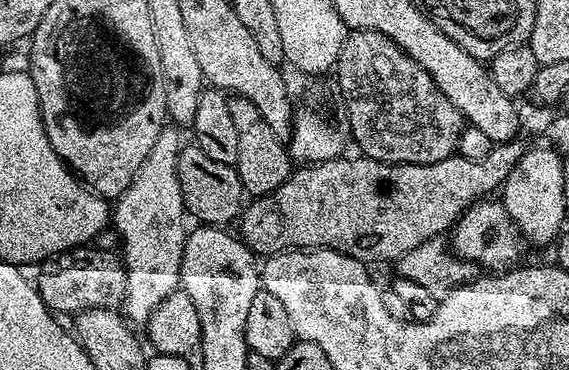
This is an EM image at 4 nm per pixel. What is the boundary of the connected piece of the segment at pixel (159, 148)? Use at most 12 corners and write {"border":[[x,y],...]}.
{"border":[[165,126],[110,220],[122,312],[147,325],[180,288],[181,129]]}

